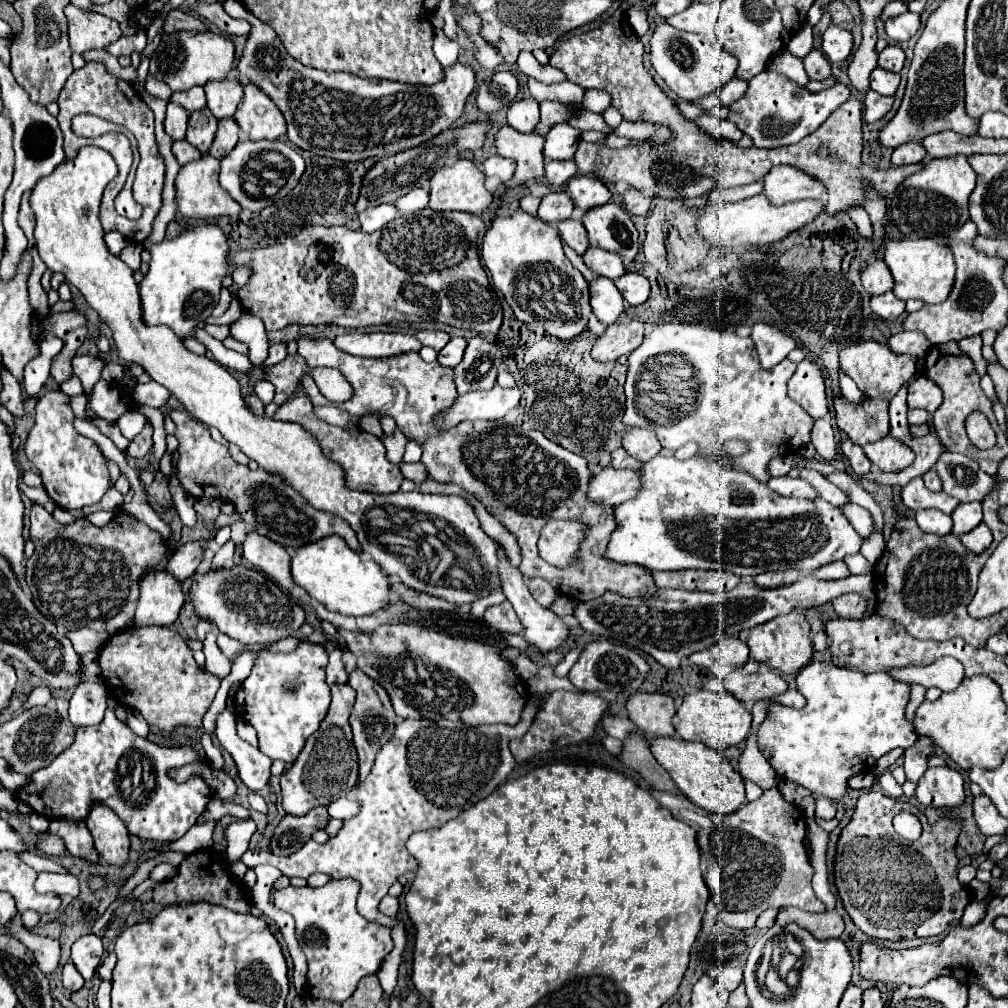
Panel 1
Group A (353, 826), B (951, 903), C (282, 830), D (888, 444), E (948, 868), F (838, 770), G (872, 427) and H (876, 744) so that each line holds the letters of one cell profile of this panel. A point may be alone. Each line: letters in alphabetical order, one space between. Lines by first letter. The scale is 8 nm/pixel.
A
B E
C
D
F H
G

